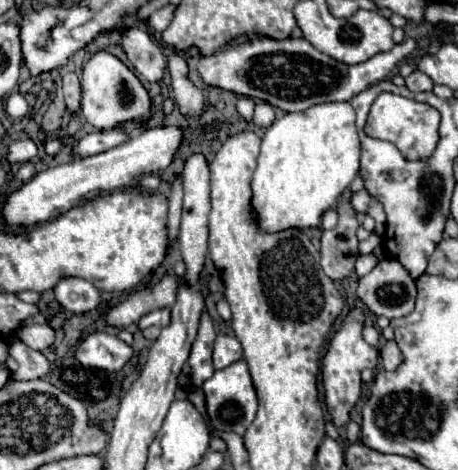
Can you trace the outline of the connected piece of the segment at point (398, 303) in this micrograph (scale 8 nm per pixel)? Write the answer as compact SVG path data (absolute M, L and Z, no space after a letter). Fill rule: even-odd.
M383 260L359 280L357 294L375 316L401 318L413 312L417 286L399 260Z

